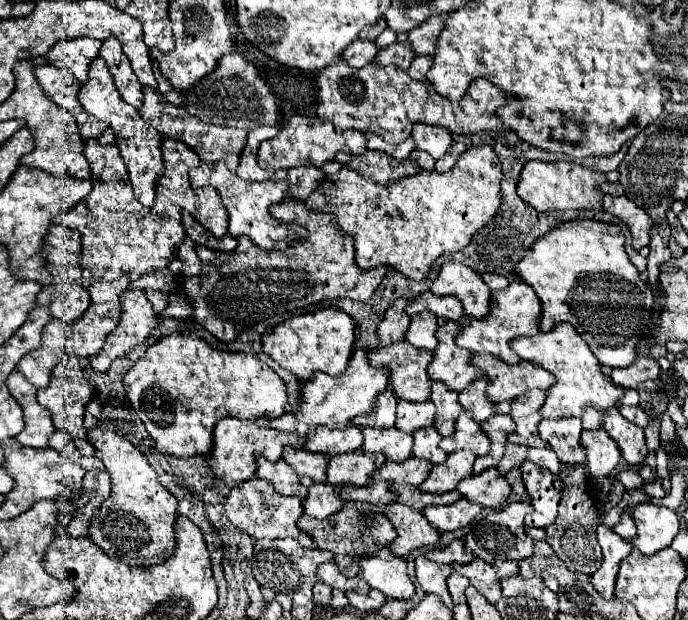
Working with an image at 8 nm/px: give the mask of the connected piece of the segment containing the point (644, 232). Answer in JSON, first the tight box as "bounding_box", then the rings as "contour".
{"bounding_box":[603,195,653,251],"contour":[[[605,195],[603,199],[603,211],[619,217],[631,231],[633,235],[633,249],[639,251],[641,247],[649,245],[649,229],[653,225],[653,219],[643,211],[639,209],[631,199],[627,199],[625,195],[623,197],[611,197],[611,195]]]}

